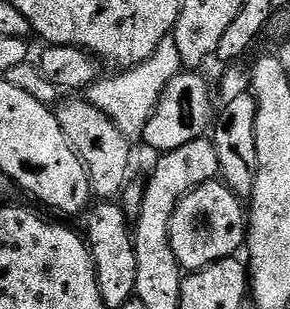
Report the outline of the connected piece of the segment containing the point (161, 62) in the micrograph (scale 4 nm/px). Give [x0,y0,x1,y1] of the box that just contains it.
[84,37,184,137]

